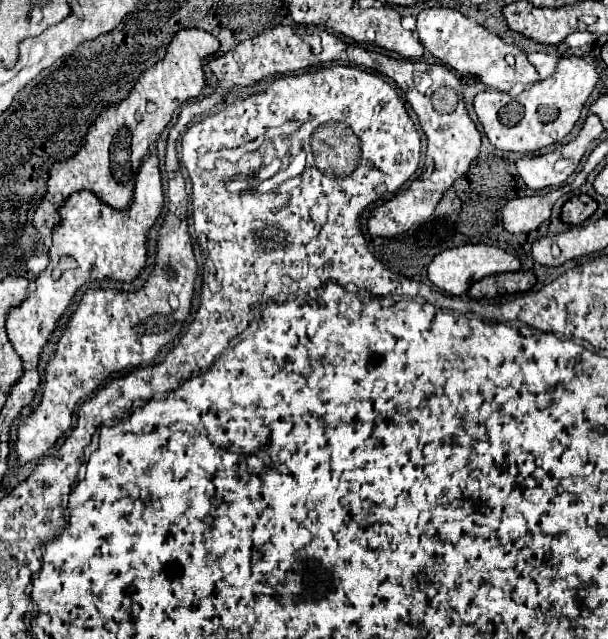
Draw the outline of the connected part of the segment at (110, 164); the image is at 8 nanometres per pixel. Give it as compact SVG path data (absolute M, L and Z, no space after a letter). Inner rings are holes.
M180 30L170 42L164 60L138 78L130 96L122 104L110 106L98 116L94 126L90 126L86 134L84 146L72 158L52 166L48 178L48 194L34 216L34 226L46 226L52 230L56 224L60 224L58 206L50 200L58 194L66 200L70 194L80 190L94 192L110 208L126 210L134 194L134 178L142 160L152 152L158 136L164 132L174 112L184 102L200 96L202 88L206 86L202 70L204 60L208 56L214 56L218 48L220 42L204 30Z

